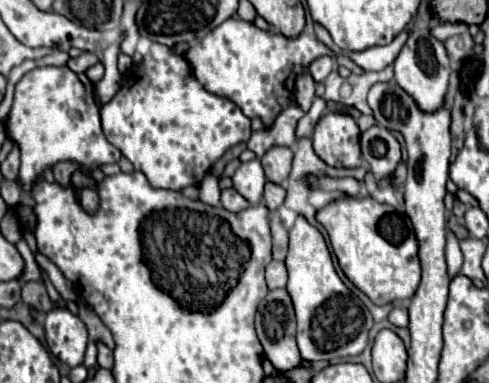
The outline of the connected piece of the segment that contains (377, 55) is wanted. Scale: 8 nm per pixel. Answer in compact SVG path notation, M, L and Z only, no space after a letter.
M407 29L403 33L399 33L399 37L395 37L395 41L391 45L367 49L363 53L351 53L351 59L365 71L381 71L395 61L395 55L399 55L405 39L407 39Z

